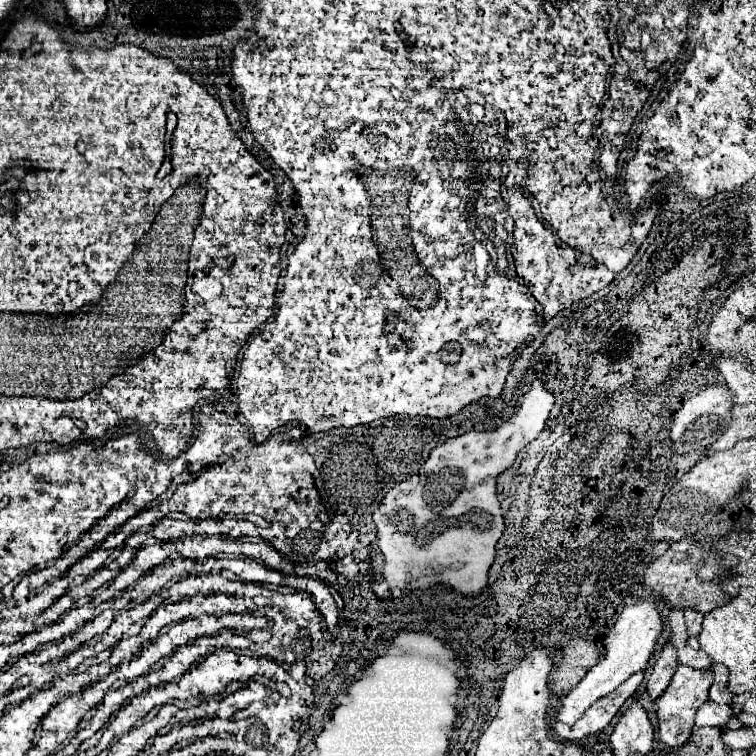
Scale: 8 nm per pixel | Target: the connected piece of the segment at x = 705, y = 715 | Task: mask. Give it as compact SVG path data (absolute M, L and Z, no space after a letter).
M705 702L697 714L695 714L695 726L719 726L725 728L725 724L733 718L733 710L727 704L715 704L715 702Z

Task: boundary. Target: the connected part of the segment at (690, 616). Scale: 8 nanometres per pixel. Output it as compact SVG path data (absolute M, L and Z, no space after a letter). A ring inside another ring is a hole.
M685 608L685 622L687 622L687 628L689 628L689 636L697 636L701 632L701 622L703 622L703 614L699 614L697 610L691 610L691 608Z

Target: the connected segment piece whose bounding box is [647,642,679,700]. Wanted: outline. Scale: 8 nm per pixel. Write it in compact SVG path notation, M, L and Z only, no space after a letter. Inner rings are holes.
M671 642L665 644L665 648L661 650L657 662L655 662L655 668L647 680L647 692L649 696L655 700L663 694L663 690L669 686L671 678L673 678L673 672L677 670L679 662L677 662L677 650Z

